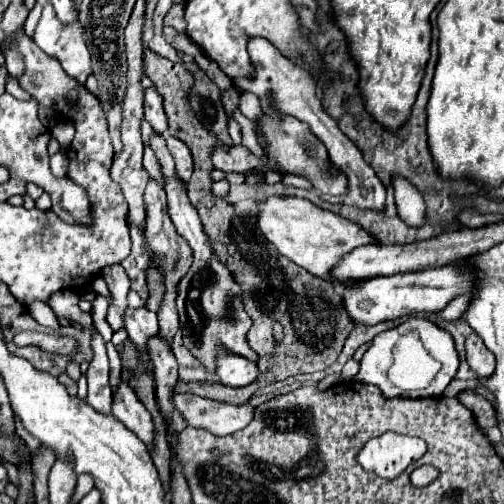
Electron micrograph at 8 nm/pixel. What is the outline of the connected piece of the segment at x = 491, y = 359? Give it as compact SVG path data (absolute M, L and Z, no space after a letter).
M471 334L465 342L467 362L481 378L489 378L495 372L495 356L485 348L483 340L477 334Z

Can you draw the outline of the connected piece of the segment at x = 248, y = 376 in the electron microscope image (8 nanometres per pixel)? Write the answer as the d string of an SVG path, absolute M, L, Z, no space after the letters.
M221 352L217 356L217 376L225 386L241 388L257 380L259 368L257 368L257 362L235 356L231 352Z

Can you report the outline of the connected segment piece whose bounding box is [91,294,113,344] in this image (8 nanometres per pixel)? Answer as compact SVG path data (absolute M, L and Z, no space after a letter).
M96 294L96 298L92 302L91 315L94 325L100 335L102 336L105 344L111 341L113 331L109 324L107 324L106 313L108 309L108 301L100 294Z

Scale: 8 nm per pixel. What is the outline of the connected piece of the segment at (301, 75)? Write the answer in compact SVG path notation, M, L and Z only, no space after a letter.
M253 38L248 42L248 53L251 61L256 68L255 80L235 80L233 79L233 85L237 85L239 88L246 90L247 92L253 92L259 96L261 100L261 110L265 114L271 114L271 106L275 104L277 112L281 114L287 114L287 116L295 116L297 120L309 124L311 132L321 138L321 142L325 144L327 152L329 152L329 158L333 164L337 164L345 176L347 176L347 182L349 182L349 192L345 196L339 196L339 198L329 198L327 202L333 202L333 204L349 204L349 206L359 206L359 208L383 208L385 204L385 186L381 184L381 180L377 178L375 170L365 162L361 150L355 146L355 142L351 142L337 126L337 122L333 118L327 116L323 104L321 104L321 96L317 100L317 84L311 76L309 70L305 70L303 66L299 64L293 64L291 60L283 56L273 44L269 44L267 40L263 38Z

